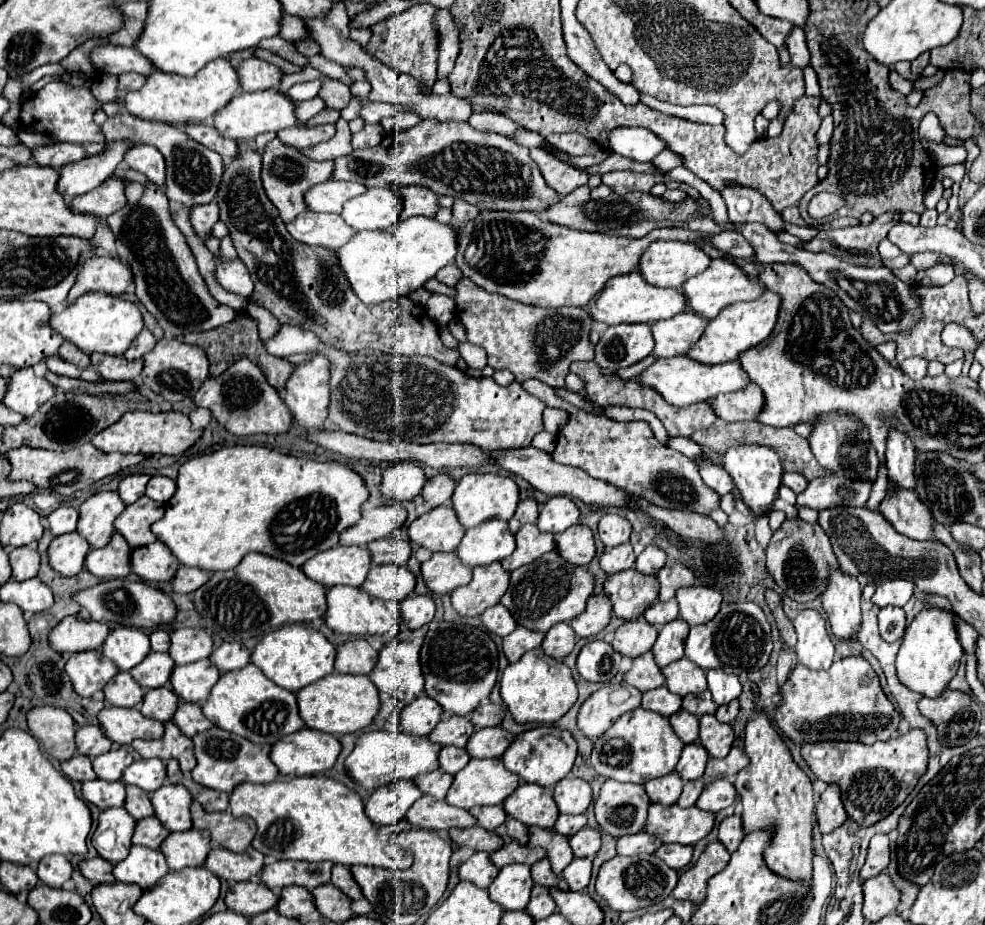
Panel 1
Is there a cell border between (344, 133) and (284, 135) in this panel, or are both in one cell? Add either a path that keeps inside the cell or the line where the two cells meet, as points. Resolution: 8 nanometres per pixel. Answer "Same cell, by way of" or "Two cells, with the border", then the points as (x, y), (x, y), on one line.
Two cells, with the border (298, 149), (310, 149), (311, 147), (324, 143), (325, 141), (331, 140), (335, 136), (335, 133), (337, 133), (336, 125)

